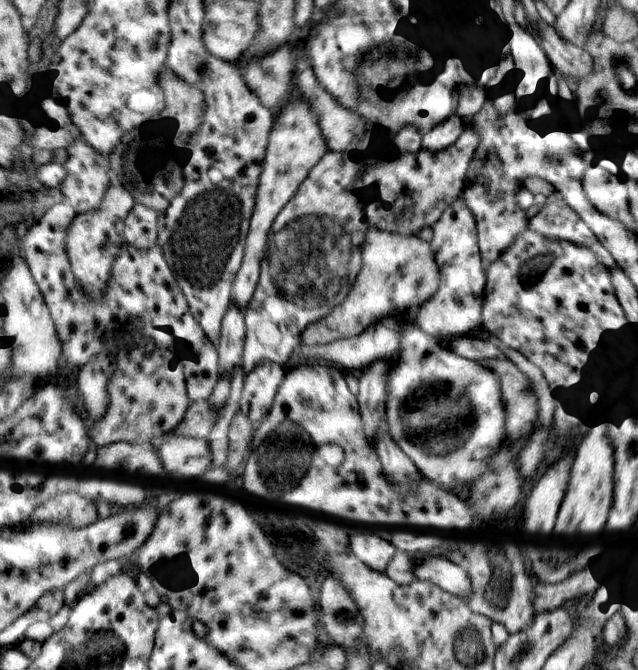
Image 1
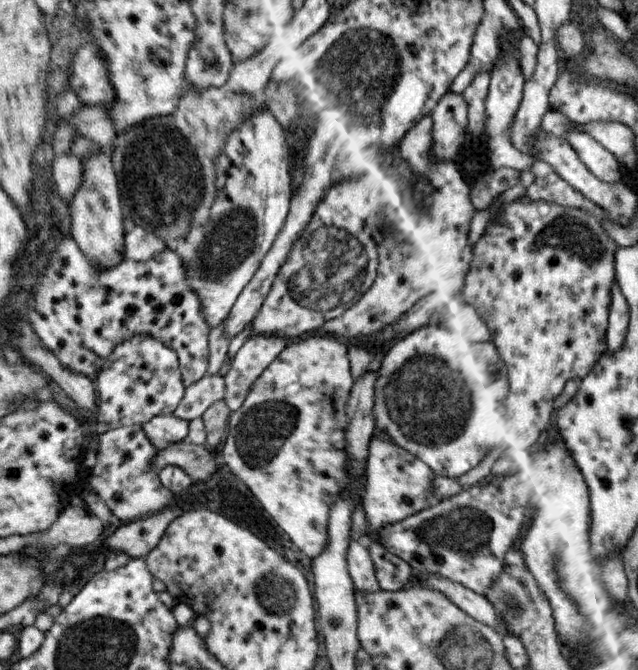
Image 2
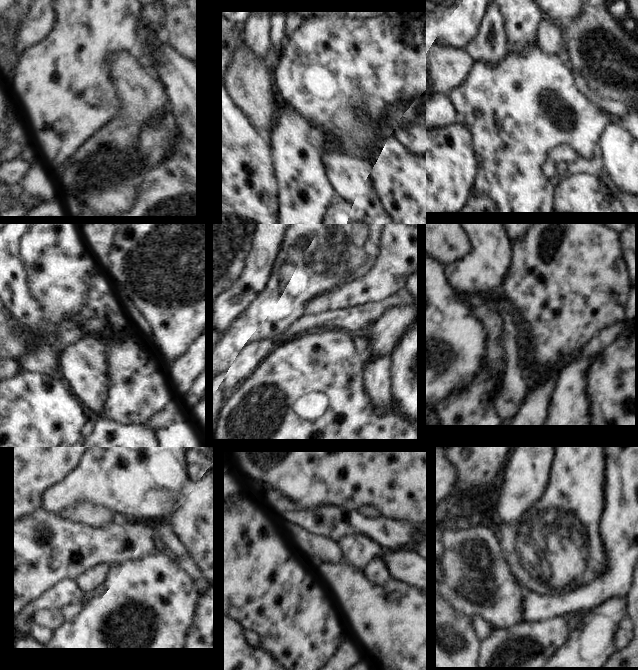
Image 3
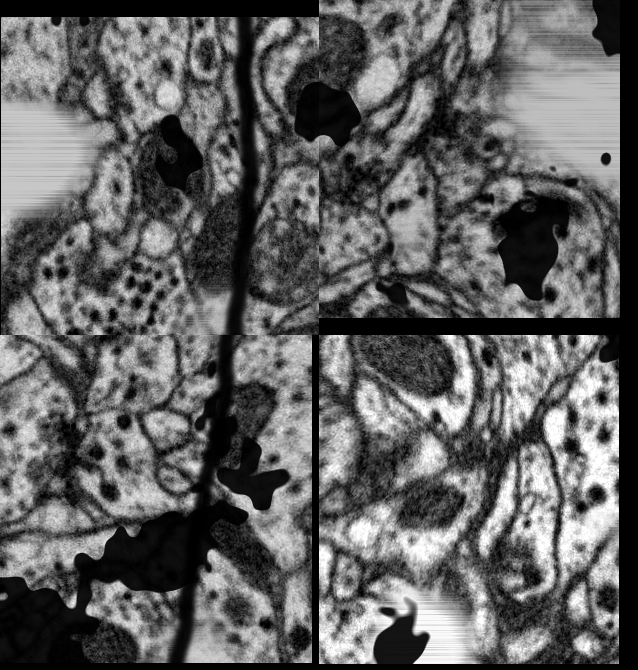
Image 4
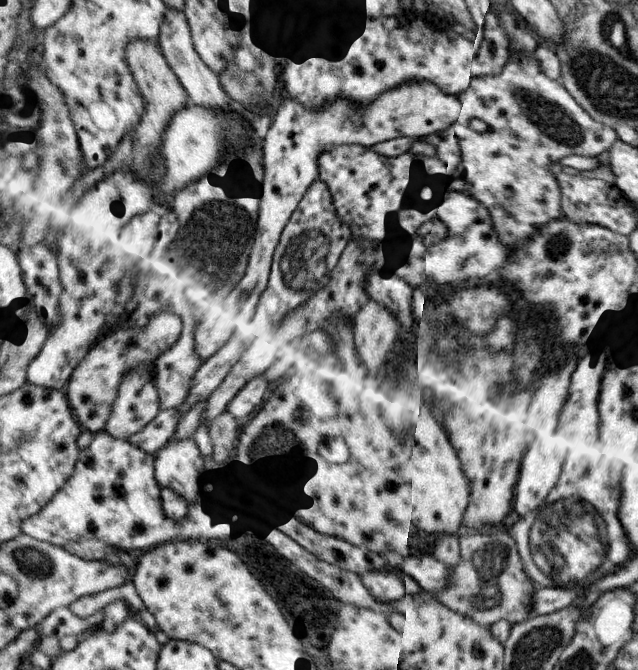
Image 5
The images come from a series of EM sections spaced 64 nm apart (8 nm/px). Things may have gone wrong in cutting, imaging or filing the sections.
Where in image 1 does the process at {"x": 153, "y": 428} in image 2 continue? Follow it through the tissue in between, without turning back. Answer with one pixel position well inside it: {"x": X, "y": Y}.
{"x": 189, "y": 460}

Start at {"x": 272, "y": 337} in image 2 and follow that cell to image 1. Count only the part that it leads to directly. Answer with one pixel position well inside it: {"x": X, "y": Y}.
{"x": 260, "y": 390}

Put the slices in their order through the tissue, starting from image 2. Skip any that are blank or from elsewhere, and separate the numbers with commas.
2, 4, 1, 3, 5

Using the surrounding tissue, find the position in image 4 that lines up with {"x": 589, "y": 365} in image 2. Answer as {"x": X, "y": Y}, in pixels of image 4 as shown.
{"x": 574, "y": 370}

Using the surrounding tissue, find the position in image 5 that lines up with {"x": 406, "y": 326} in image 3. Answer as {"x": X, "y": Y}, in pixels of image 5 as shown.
{"x": 383, "y": 349}

